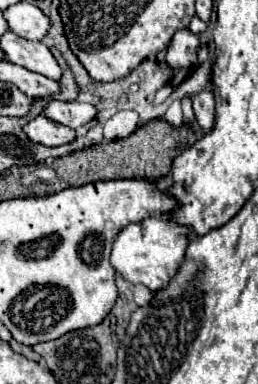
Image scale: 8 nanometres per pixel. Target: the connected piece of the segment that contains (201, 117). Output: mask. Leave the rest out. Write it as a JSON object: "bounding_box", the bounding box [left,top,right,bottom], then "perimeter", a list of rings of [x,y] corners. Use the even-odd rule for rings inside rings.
{"bounding_box":[192,91,214,133],"perimeter":[[[212,91],[198,93],[196,97],[192,97],[192,105],[194,105],[194,115],[196,115],[198,127],[204,133],[212,131],[212,125],[214,125],[214,93]]]}

